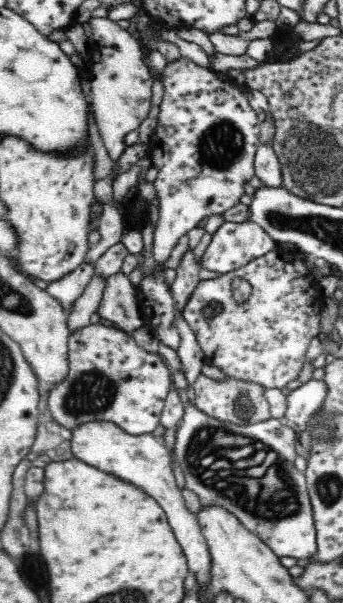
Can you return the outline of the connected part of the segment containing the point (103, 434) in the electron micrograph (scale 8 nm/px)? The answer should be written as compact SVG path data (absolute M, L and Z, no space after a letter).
M94 420L88 424L80 424L72 428L71 432L73 437L70 442L74 457L134 484L156 500L165 512L169 526L172 527L177 541L183 548L189 572L196 576L197 586L210 584L210 578L212 578L210 547L200 530L197 515L186 507L182 492L176 485L176 478L171 467L172 455L168 453L165 444L160 444L152 433L132 436L109 420Z

